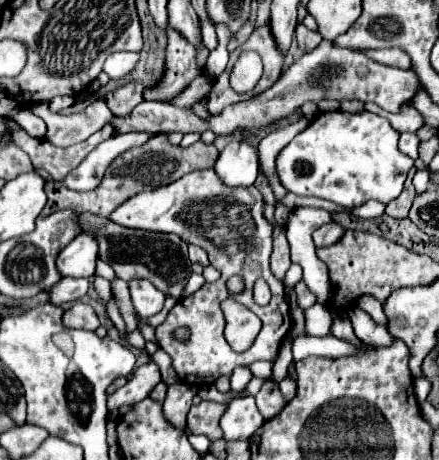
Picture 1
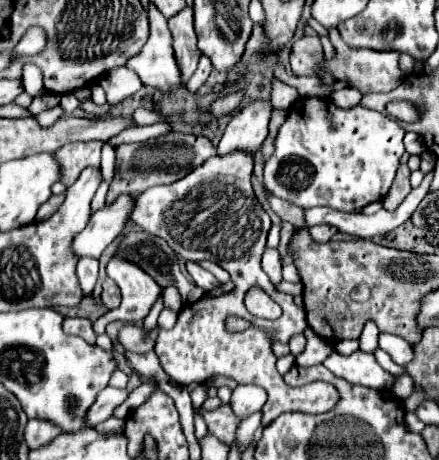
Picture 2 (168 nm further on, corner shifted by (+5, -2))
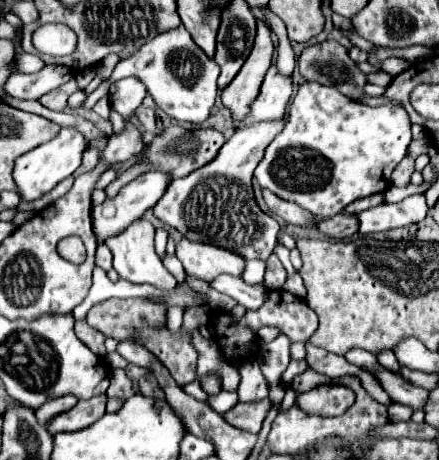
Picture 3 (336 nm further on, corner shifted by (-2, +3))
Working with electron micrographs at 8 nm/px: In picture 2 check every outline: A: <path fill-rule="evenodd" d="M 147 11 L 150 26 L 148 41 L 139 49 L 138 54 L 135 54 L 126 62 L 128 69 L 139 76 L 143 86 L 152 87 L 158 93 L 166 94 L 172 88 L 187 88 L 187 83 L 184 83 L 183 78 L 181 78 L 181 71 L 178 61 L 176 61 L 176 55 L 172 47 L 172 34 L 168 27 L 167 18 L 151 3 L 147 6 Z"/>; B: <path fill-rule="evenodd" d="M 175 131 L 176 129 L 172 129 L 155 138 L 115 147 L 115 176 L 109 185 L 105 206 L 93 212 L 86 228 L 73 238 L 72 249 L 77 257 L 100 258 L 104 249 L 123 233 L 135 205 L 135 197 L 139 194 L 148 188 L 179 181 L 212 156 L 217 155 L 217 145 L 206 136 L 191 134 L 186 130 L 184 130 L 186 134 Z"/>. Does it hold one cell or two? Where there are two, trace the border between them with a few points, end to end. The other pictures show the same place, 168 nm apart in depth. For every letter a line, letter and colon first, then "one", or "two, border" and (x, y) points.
A: one
B: two, border (134, 197), (128, 193), (122, 193), (113, 202), (105, 205)

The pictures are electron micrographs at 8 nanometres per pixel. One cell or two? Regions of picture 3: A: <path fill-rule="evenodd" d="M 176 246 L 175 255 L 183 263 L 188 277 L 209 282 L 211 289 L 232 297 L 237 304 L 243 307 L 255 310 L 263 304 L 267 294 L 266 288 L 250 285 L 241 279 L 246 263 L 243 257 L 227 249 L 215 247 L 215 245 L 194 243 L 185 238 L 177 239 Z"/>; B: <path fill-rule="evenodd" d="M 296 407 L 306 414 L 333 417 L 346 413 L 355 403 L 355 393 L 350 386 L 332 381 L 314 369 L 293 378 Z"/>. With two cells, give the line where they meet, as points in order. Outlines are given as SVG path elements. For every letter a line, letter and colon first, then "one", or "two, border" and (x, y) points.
A: two, border (240, 276), (222, 273), (215, 276), (209, 282)
B: two, border (332, 381), (321, 383), (303, 391), (294, 391)

